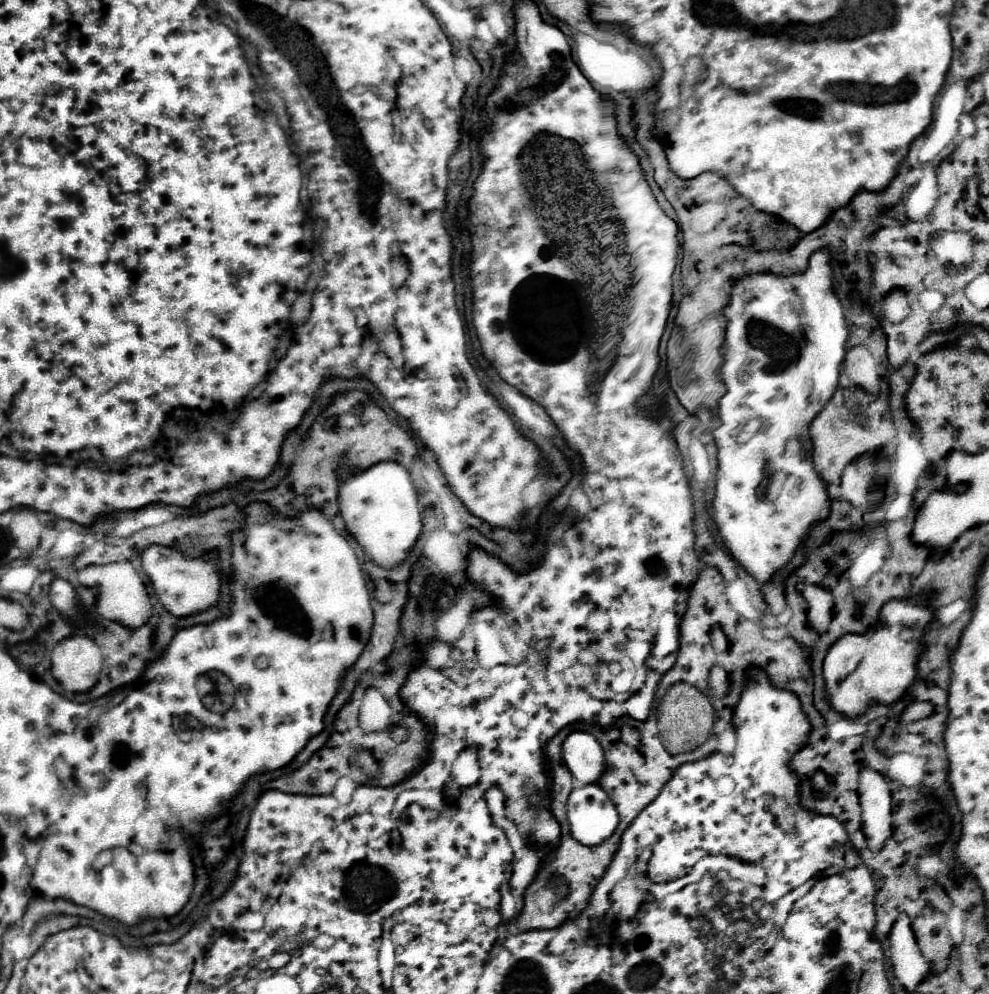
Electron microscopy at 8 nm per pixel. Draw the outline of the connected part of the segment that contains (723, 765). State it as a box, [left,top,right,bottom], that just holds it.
[636,669,850,909]

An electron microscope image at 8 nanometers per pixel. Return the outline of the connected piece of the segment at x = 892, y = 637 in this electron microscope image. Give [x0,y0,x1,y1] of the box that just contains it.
[822,597,932,719]

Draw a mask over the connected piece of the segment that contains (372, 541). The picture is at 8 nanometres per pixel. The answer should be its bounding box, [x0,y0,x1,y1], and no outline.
[338,461,422,567]

